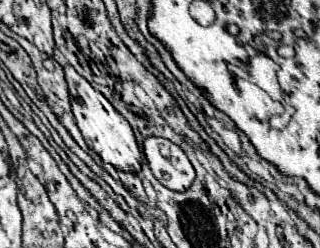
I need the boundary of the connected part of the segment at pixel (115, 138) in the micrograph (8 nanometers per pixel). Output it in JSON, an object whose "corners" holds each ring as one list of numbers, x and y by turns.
{"corners":[[65,66,65,80,69,84,69,94,71,94,71,110,75,114,77,126,91,150,95,150,105,162,111,162,119,170,129,170,137,172,139,170,139,146,135,142,133,130,129,122,111,106,111,102,97,92,81,74,75,72,75,68]]}

